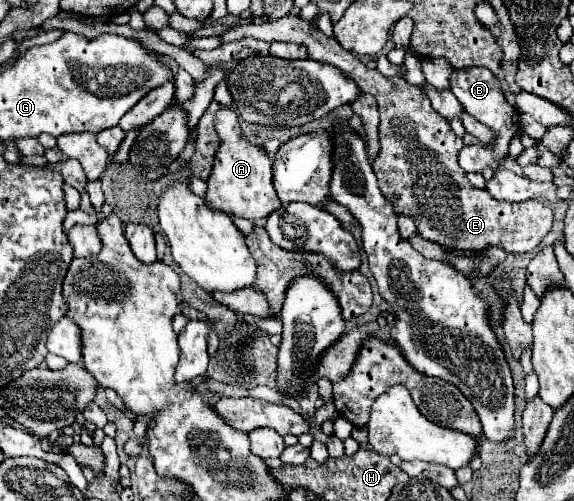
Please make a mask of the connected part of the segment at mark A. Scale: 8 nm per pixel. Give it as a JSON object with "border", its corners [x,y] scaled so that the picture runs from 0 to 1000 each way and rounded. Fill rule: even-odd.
{"border":[[[385,216],[378,224],[375,259],[385,283],[375,303],[368,351],[361,355],[357,407],[395,431],[416,431],[441,443],[455,443],[490,411],[476,371],[476,315],[469,315],[458,291],[444,291],[423,271],[413,232],[399,216]]]}

